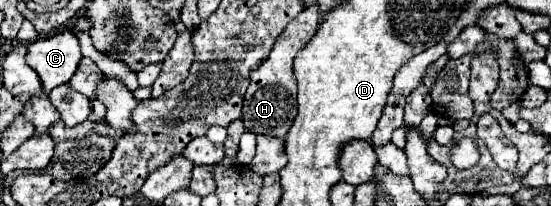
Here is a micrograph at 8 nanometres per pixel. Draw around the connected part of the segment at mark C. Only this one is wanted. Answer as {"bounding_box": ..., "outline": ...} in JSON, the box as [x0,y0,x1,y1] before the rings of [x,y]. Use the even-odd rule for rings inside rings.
{"bounding_box":[26,30,82,92],"outline":[[[66,30],[28,44],[26,64],[38,72],[44,90],[50,92],[56,86],[70,82],[80,58],[82,52],[78,38],[74,36],[74,32]]]}

